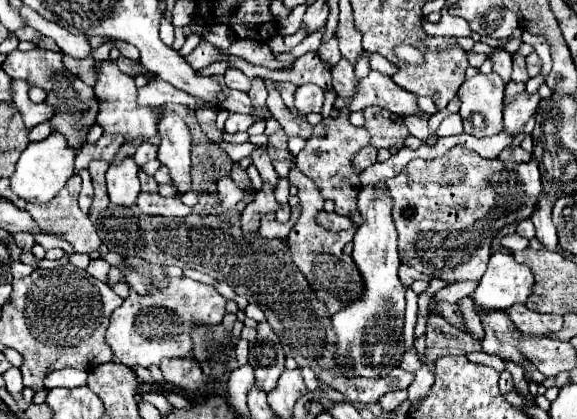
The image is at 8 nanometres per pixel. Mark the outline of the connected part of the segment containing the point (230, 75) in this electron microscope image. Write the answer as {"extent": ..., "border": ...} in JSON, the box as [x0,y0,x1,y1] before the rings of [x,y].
{"extent":[224,67,250,93],"border":[[[228,67],[228,69],[226,69],[224,81],[226,81],[228,87],[238,89],[238,91],[244,91],[244,93],[250,89],[250,79],[248,79],[240,69],[236,69],[236,67]]]}

